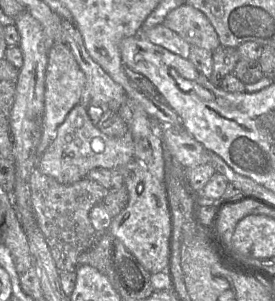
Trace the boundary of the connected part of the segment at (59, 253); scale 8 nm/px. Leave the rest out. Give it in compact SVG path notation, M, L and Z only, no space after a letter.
M35 168L30 175L31 203L36 223L60 272L76 272L78 257L91 248L98 238L90 218L90 210L102 203L109 190L87 177L70 185L57 182Z

